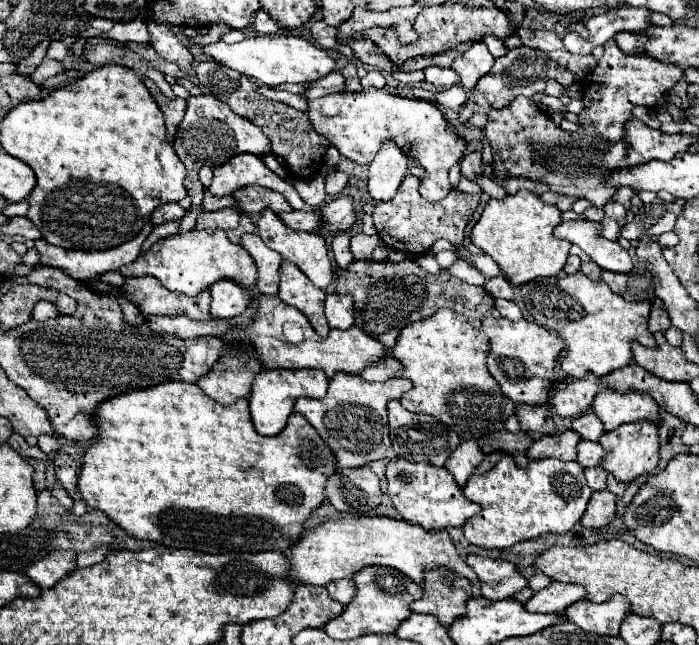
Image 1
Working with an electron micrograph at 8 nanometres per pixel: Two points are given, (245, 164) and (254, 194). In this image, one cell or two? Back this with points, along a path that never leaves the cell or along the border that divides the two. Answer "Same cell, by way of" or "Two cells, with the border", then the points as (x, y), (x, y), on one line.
Two cells, with the border (231, 196), (232, 193), (246, 187), (246, 185), (261, 185), (281, 193), (293, 210)

